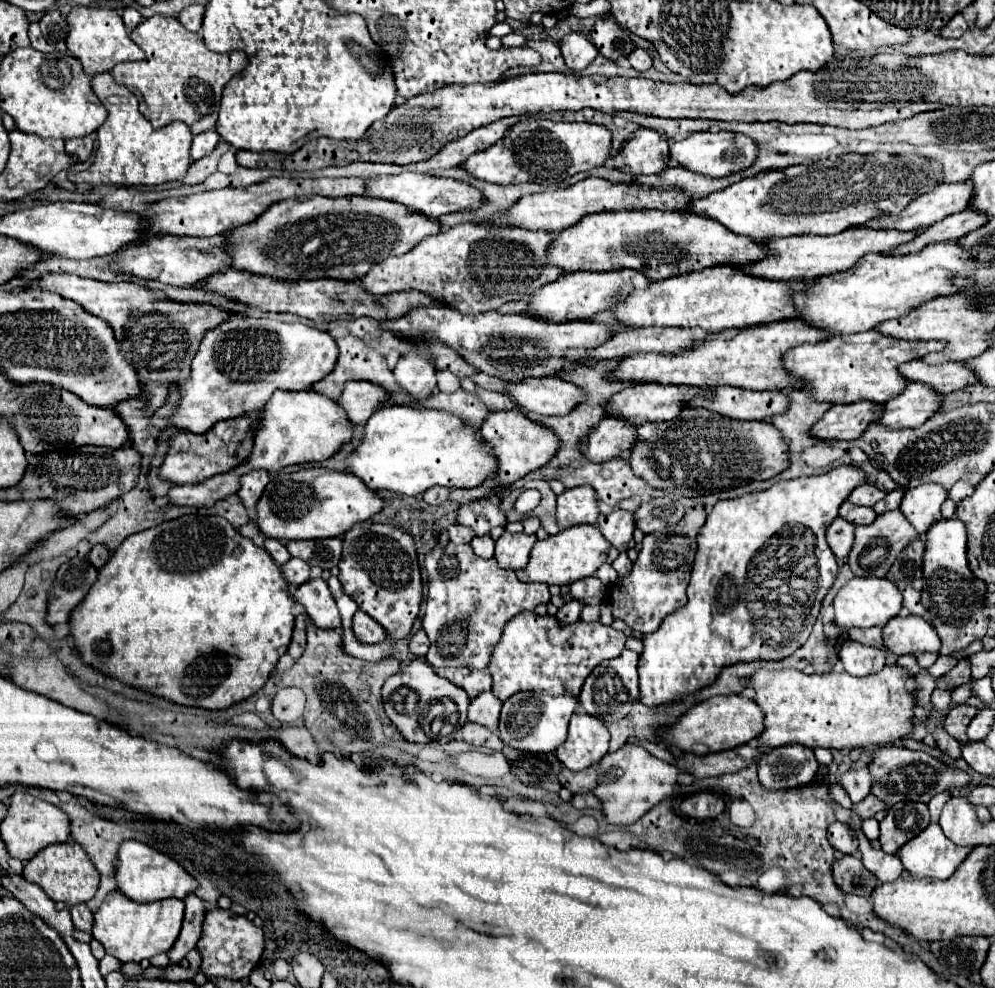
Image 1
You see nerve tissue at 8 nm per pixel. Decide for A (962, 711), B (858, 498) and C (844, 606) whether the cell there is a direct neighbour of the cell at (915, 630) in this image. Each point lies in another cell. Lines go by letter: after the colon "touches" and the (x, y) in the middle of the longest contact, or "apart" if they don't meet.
A: apart
B: apart
C: touches (890, 619)

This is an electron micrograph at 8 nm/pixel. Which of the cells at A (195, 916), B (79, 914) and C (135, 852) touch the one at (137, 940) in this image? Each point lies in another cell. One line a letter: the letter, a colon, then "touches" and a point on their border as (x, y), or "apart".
A: touches (180, 927)
B: touches (92, 923)
C: touches (146, 902)

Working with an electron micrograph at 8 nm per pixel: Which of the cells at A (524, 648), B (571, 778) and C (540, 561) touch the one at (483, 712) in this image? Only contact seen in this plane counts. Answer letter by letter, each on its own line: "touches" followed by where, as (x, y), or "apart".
A: touches (495, 696)
B: apart
C: apart

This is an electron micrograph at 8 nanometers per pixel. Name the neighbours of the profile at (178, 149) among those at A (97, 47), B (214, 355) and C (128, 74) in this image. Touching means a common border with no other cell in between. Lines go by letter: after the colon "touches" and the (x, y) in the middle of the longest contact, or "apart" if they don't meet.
A: touches (101, 72)
B: apart
C: touches (140, 110)

